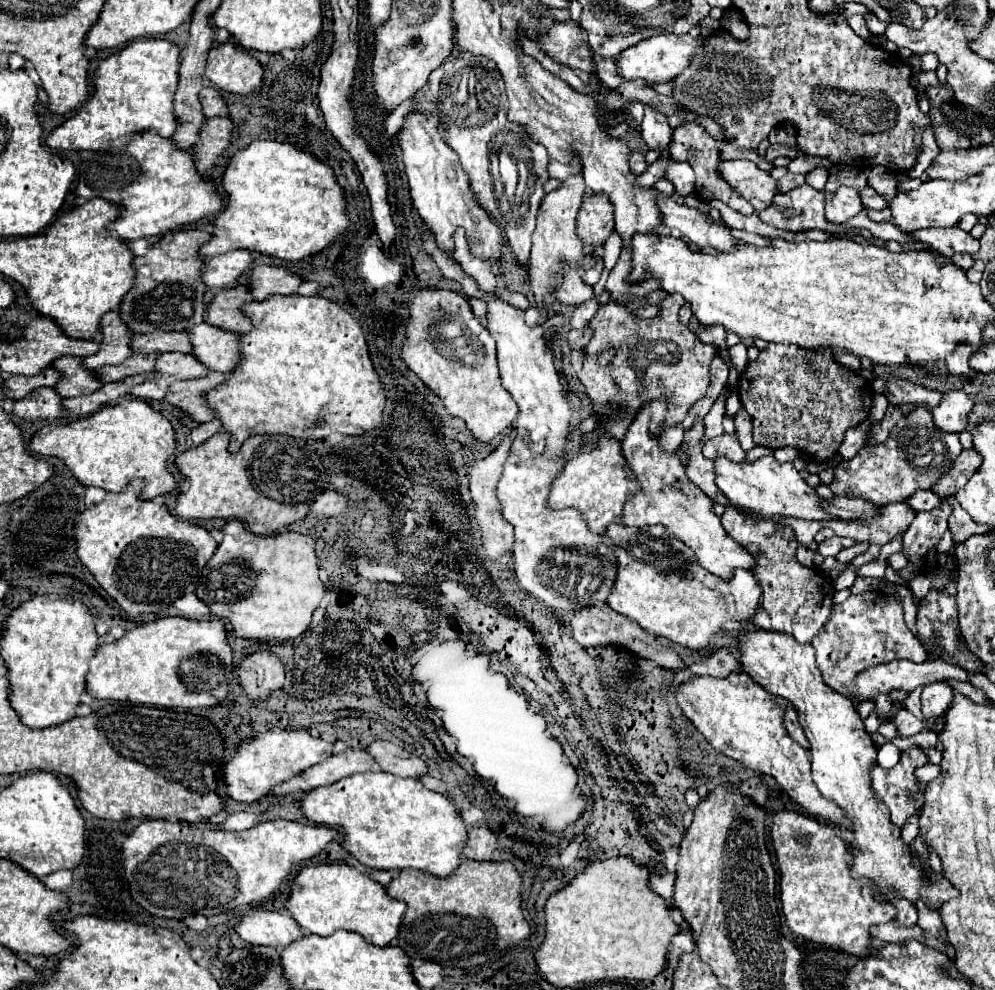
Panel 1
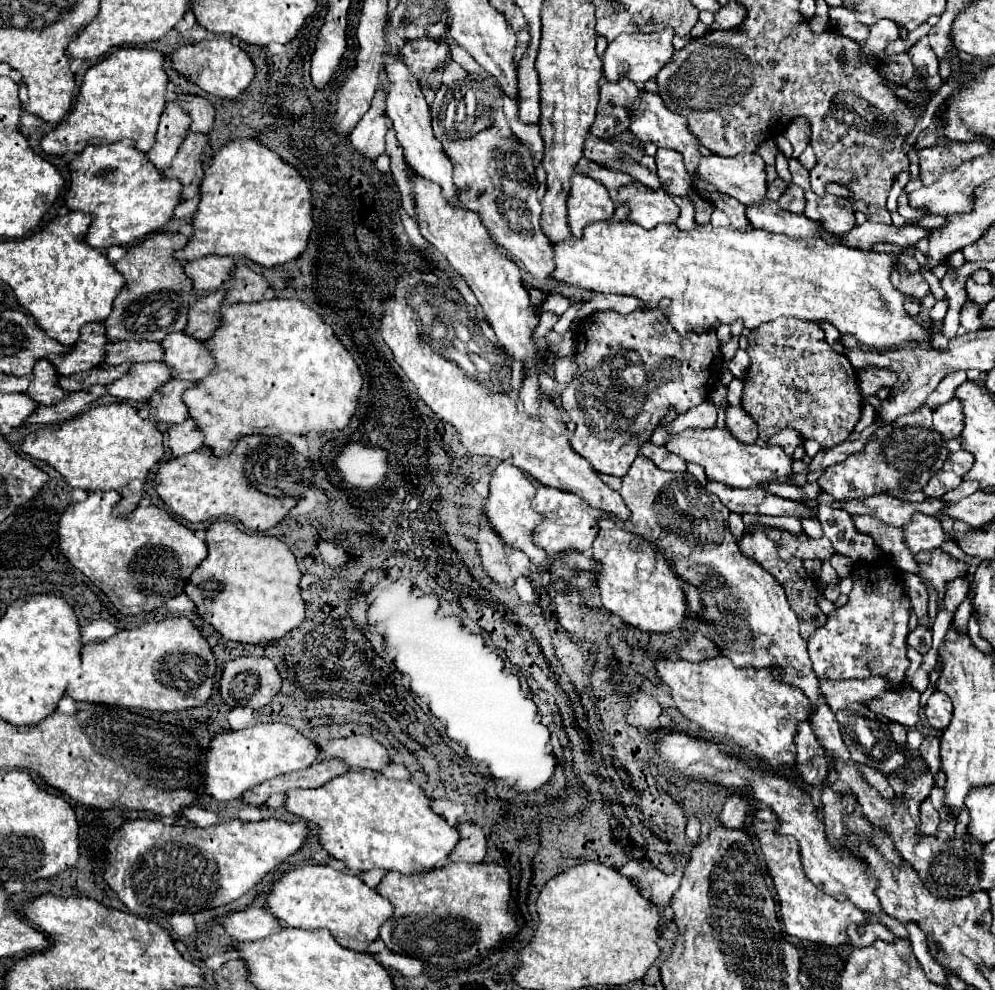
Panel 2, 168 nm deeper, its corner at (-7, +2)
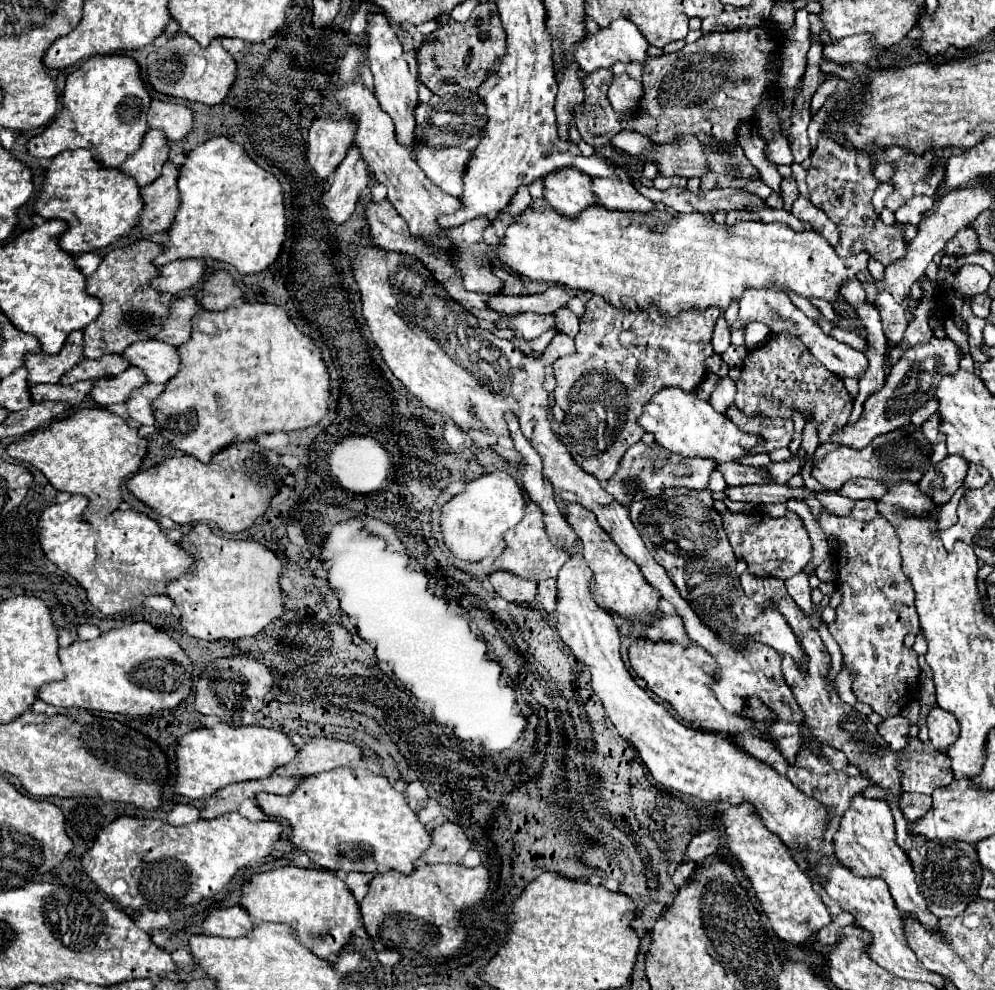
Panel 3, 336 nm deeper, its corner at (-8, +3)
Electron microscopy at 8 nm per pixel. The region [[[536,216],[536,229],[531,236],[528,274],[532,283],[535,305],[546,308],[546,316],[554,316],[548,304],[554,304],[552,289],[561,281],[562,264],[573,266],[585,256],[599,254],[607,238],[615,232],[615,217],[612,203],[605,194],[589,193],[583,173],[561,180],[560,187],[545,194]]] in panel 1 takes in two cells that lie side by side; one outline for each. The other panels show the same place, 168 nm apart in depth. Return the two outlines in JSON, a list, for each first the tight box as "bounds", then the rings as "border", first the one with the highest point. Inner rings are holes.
[{"bounds":[528,173,589,316],"border":[[[583,173],[568,176],[561,180],[560,187],[545,194],[541,200],[536,216],[536,229],[531,236],[531,251],[529,252],[528,274],[532,283],[535,305],[546,308],[546,316],[554,316],[548,304],[554,304],[552,289],[561,281],[560,268],[562,264],[573,266],[584,258],[583,244],[576,235],[576,215],[585,195],[589,194],[583,179]]]},{"bounds":[576,194,615,254],"border":[[[605,194],[585,195],[576,215],[576,235],[583,244],[583,254],[599,254],[607,238],[615,232],[615,217],[612,203]]]}]

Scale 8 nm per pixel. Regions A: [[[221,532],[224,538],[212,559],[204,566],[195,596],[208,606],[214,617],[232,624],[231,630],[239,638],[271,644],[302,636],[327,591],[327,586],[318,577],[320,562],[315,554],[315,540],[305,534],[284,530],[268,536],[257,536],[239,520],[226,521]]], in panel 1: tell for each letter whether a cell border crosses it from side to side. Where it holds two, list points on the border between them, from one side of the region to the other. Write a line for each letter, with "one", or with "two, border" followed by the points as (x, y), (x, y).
A: one

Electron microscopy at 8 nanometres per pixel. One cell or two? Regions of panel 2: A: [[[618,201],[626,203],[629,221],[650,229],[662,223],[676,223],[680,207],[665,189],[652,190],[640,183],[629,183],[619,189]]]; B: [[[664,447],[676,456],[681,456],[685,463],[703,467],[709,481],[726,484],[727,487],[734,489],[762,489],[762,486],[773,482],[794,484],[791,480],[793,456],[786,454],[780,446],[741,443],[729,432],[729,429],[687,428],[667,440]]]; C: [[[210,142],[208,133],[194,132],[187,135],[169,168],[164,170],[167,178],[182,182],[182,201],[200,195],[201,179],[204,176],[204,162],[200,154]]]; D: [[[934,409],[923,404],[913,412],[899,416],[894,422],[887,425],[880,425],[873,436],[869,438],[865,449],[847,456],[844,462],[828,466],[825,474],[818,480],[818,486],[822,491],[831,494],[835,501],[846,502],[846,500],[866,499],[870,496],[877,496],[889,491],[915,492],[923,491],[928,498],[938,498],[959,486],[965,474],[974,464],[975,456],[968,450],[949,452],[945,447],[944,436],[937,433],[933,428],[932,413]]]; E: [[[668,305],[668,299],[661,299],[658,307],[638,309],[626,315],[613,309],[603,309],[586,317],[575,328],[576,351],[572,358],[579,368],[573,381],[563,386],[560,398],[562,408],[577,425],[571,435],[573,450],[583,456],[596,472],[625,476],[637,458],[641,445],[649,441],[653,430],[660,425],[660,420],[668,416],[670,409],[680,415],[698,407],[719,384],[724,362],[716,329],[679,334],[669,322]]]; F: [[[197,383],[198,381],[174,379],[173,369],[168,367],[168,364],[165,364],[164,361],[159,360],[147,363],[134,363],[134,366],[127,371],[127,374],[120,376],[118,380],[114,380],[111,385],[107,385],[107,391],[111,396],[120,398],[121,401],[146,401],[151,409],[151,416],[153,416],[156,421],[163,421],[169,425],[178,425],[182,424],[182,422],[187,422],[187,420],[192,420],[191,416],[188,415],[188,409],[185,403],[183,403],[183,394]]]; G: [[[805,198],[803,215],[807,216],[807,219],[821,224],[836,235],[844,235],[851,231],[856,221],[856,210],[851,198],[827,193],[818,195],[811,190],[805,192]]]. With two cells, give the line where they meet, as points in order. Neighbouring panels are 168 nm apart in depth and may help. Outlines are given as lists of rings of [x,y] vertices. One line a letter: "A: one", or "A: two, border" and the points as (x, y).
A: one
B: one
C: one
D: two, border (950, 453), (940, 468), (923, 486), (923, 490)
E: one
F: two, border (173, 379), (165, 381), (147, 401)
G: one

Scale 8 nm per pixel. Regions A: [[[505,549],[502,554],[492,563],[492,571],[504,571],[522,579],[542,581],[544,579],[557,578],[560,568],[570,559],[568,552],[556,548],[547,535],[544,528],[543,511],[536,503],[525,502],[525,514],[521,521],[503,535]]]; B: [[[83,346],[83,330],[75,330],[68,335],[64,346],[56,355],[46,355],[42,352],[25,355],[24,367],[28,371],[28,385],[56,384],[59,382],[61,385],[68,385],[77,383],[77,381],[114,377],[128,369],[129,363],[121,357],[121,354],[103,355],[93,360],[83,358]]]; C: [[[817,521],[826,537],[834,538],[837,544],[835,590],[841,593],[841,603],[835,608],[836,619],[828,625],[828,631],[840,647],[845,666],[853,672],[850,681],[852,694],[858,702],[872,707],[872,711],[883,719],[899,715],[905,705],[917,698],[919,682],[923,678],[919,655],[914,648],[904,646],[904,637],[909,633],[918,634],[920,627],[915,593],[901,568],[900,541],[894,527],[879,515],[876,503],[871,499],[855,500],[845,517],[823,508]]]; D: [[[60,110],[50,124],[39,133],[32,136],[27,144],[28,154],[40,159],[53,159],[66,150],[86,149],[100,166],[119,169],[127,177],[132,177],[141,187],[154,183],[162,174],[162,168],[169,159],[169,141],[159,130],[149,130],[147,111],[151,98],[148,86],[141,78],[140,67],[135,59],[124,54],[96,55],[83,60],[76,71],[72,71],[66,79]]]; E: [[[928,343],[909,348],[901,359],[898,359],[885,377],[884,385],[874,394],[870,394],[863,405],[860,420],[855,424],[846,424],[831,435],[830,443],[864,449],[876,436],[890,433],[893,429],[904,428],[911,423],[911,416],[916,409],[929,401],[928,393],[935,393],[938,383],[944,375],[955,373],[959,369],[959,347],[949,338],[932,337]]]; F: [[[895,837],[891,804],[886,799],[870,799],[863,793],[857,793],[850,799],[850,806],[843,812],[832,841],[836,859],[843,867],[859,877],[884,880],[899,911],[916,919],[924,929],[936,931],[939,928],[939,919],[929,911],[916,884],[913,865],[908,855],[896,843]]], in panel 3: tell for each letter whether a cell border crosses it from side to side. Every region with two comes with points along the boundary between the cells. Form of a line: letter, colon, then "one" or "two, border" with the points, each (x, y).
A: one
B: two, border (82, 357), (59, 379), (60, 381)
C: one
D: two, border (149, 130), (143, 135), (139, 148), (116, 167)
E: one
F: one

